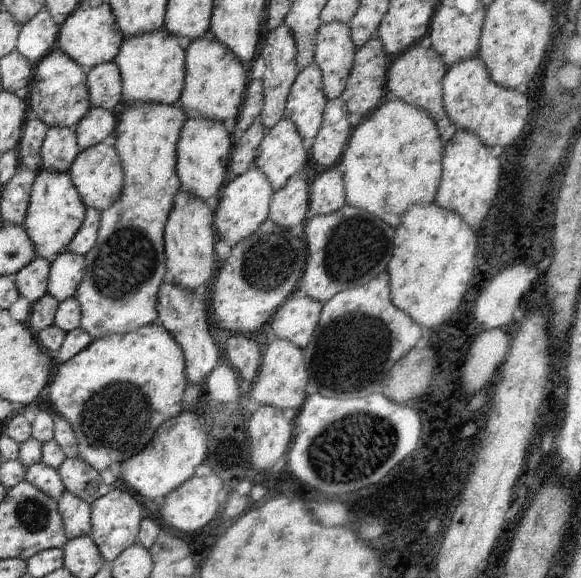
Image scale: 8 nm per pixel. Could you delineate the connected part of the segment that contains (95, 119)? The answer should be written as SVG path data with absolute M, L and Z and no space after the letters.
M92 107L75 130L82 150L104 142L110 134L115 134L117 122L118 112Z

